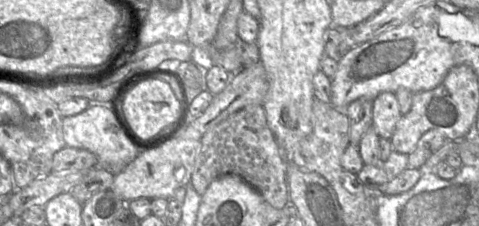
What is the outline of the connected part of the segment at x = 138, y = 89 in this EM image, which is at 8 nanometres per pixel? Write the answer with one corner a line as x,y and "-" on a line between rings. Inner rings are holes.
148,79
122,94
120,110
136,136
149,138
177,118
179,104
167,83

